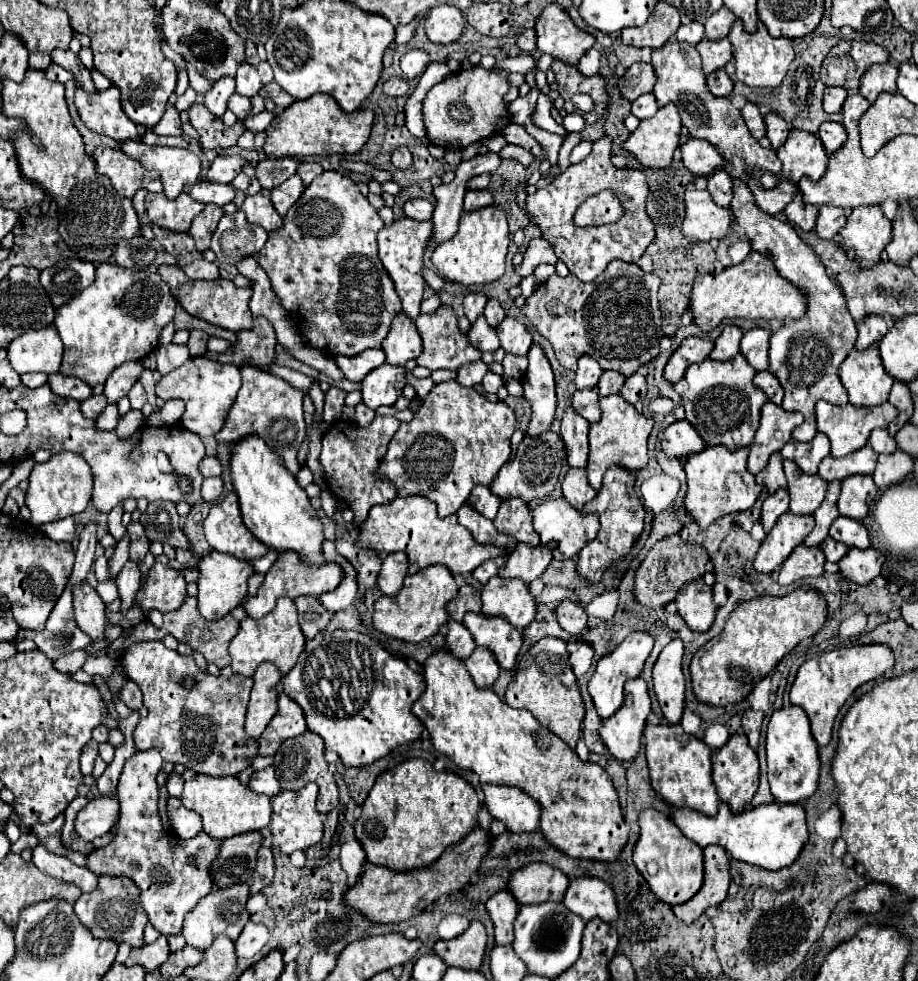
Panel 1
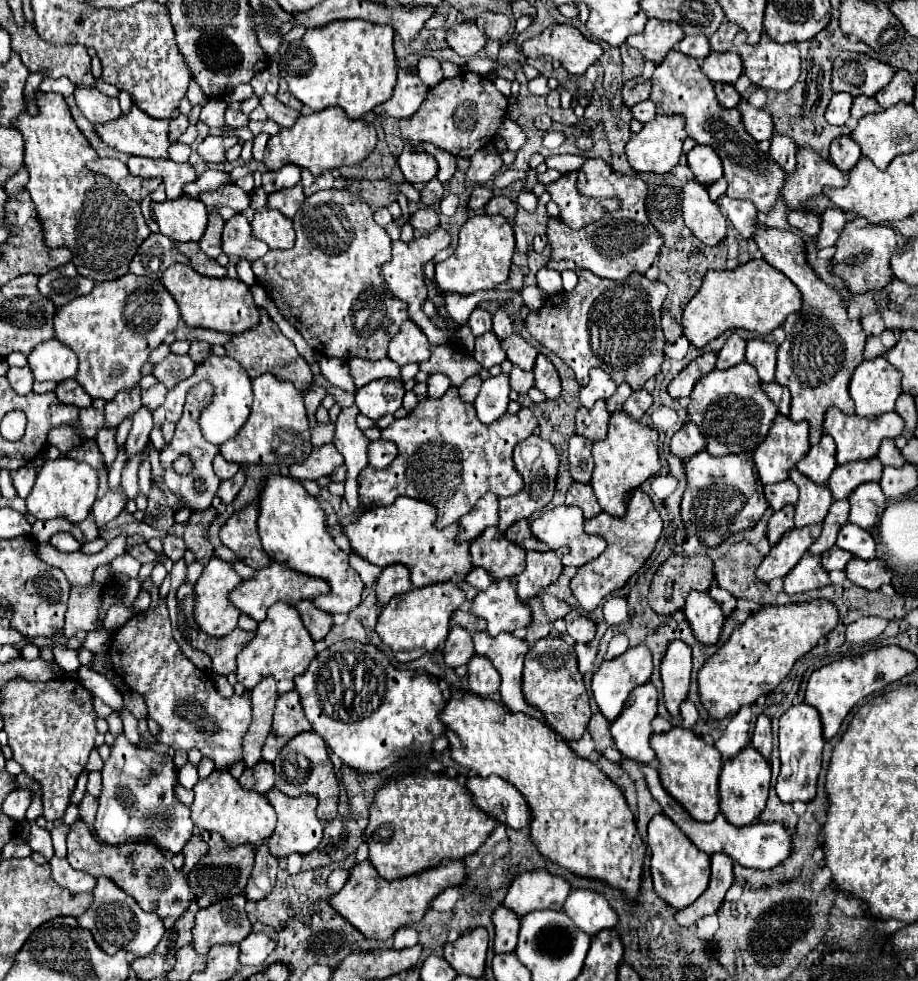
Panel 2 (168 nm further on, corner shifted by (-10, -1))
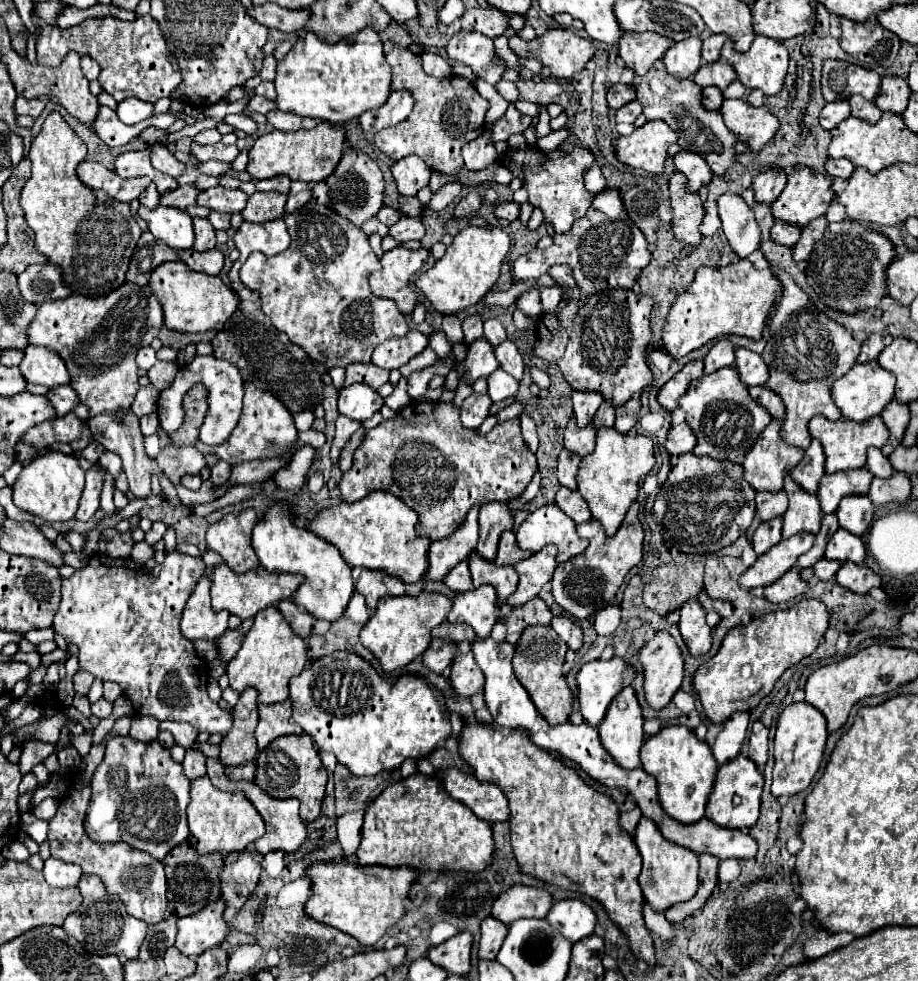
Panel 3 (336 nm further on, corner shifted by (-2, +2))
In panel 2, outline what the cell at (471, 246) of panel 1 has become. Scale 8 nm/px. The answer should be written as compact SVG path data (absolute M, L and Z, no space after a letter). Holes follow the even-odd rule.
M476 214L472 216L460 230L460 242L456 252L436 264L434 282L438 290L444 294L474 294L478 290L492 290L504 282L508 282L510 260L514 254L514 230L506 218Z

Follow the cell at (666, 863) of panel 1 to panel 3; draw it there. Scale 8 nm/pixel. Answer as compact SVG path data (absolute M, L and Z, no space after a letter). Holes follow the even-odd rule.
M642 817L634 835L634 843L642 855L642 873L638 877L644 899L654 907L654 911L666 911L674 903L688 901L698 891L698 855L690 849L678 847L660 835L658 825L652 819Z

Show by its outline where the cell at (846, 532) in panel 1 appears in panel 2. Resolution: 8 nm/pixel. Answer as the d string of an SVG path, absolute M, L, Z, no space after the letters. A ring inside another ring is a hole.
M850 522L846 526L842 526L836 546L852 552L856 558L862 558L862 560L872 560L876 556L876 542L870 536L870 532L862 530L860 526L854 526Z

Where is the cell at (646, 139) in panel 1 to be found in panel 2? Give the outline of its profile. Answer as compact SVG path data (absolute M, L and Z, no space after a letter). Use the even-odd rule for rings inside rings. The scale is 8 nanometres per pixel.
M656 116L654 120L650 120L648 124L644 124L644 128L634 134L628 144L626 144L626 156L628 162L634 170L638 172L656 172L656 174L664 174L670 172L682 154L682 144L688 138L686 130L684 130L684 122L682 118L674 118L674 116Z

